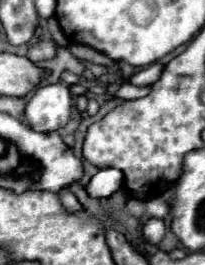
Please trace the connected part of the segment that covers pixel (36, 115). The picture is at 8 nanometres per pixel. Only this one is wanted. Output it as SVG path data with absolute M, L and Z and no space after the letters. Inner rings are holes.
M65 83L41 85L27 101L25 117L35 131L49 133L63 127L71 117L71 93Z

